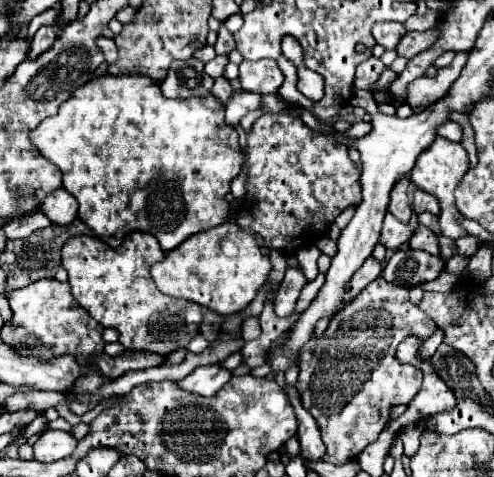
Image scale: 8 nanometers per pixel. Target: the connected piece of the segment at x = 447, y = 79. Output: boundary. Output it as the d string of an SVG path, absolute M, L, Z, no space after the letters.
M458 52L454 62L450 66L438 70L436 76L416 78L412 84L408 84L406 104L410 104L410 108L416 110L416 108L424 108L424 106L440 100L448 92L452 82L460 76L460 70L464 68L464 62L466 62L466 52Z

